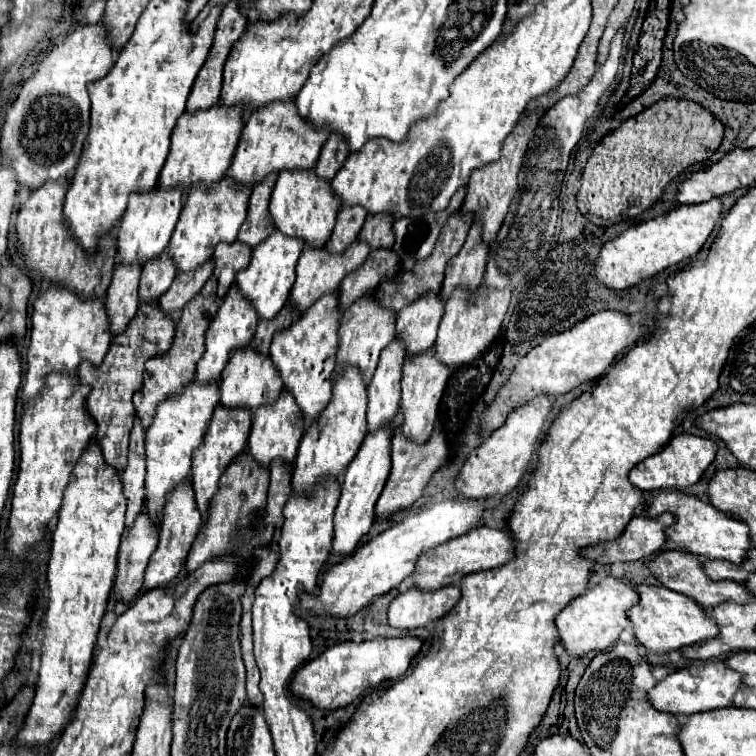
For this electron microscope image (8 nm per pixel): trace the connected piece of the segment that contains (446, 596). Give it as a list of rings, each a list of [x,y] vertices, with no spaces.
[[[454,584],[432,592],[412,586],[392,600],[388,608],[388,622],[394,628],[420,628],[442,618],[450,608],[456,606],[458,600],[460,588]]]

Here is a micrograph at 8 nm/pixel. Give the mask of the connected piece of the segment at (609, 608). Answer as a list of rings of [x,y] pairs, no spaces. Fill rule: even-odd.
[[[608,574],[604,580],[600,580],[594,588],[584,592],[582,596],[576,596],[574,602],[570,602],[558,616],[556,626],[560,632],[560,640],[570,656],[584,656],[590,650],[606,650],[614,642],[618,642],[618,636],[624,628],[628,628],[628,610],[636,606],[638,592],[630,586],[630,582],[620,576]]]

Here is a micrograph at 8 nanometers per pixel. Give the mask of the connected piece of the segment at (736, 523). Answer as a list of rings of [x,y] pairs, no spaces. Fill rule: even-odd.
[[[678,490],[660,492],[646,506],[648,516],[658,516],[664,510],[678,516],[678,520],[666,528],[666,536],[672,542],[676,542],[678,548],[698,556],[706,556],[710,560],[728,560],[734,564],[740,564],[746,560],[746,552],[752,548],[752,540],[750,540],[750,530],[742,520],[726,516],[720,510],[716,510],[710,502],[704,502],[696,496],[688,496]]]

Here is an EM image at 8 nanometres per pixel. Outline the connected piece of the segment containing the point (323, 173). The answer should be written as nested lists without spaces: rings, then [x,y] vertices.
[[[328,138],[326,144],[322,146],[322,154],[314,168],[316,176],[322,180],[332,180],[334,174],[342,168],[346,158],[348,158],[346,146],[342,146],[342,142],[338,142],[338,138]]]

